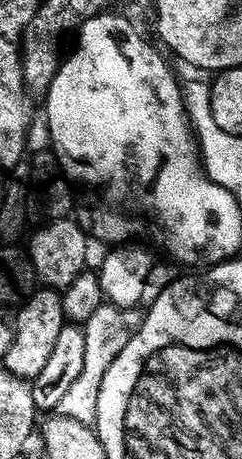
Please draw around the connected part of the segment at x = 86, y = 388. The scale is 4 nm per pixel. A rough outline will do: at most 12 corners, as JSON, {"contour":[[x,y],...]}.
{"contour":[[104,304],[82,323],[85,361],[58,413],[91,424],[117,352],[143,323],[134,306]]}

